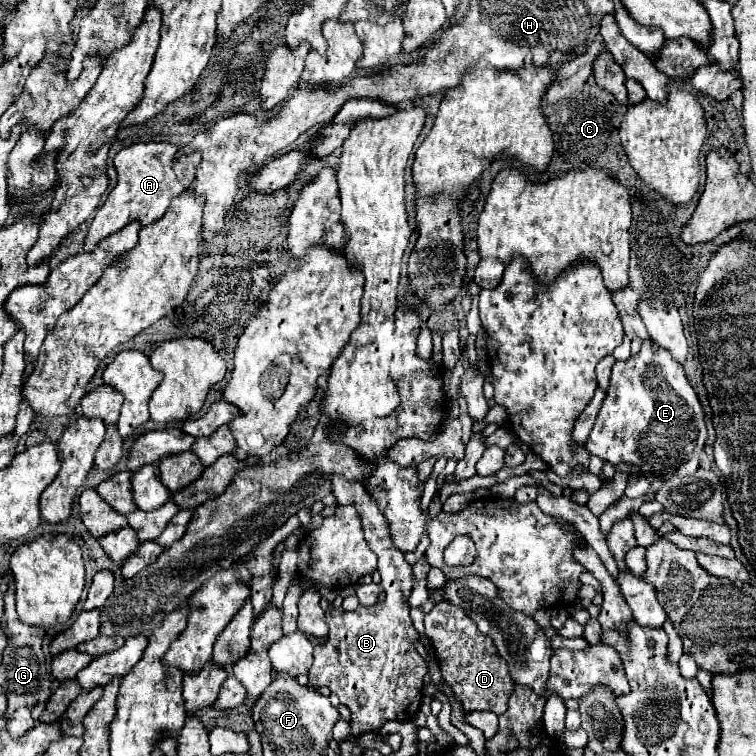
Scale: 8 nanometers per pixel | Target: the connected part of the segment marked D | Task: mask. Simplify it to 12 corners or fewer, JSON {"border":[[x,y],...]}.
{"border":[[438,602],[426,634],[464,710],[504,714],[506,660],[462,608]]}

